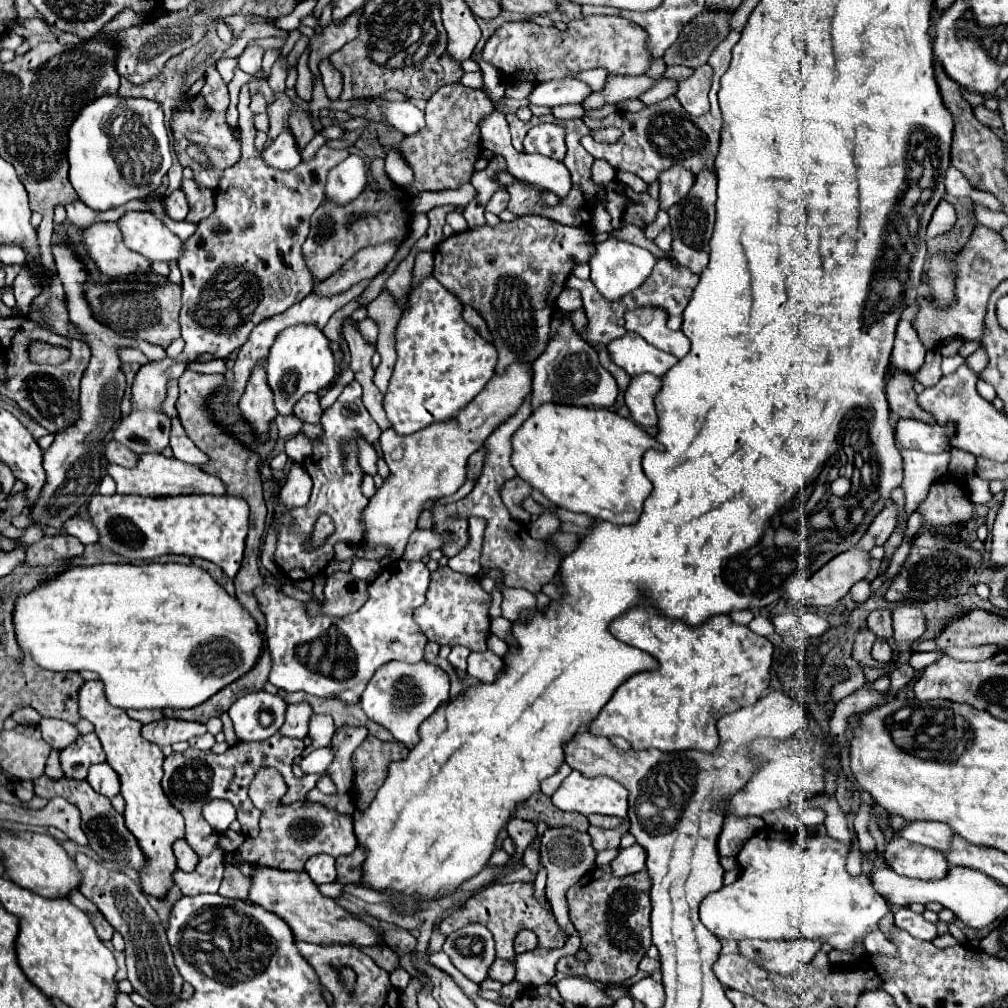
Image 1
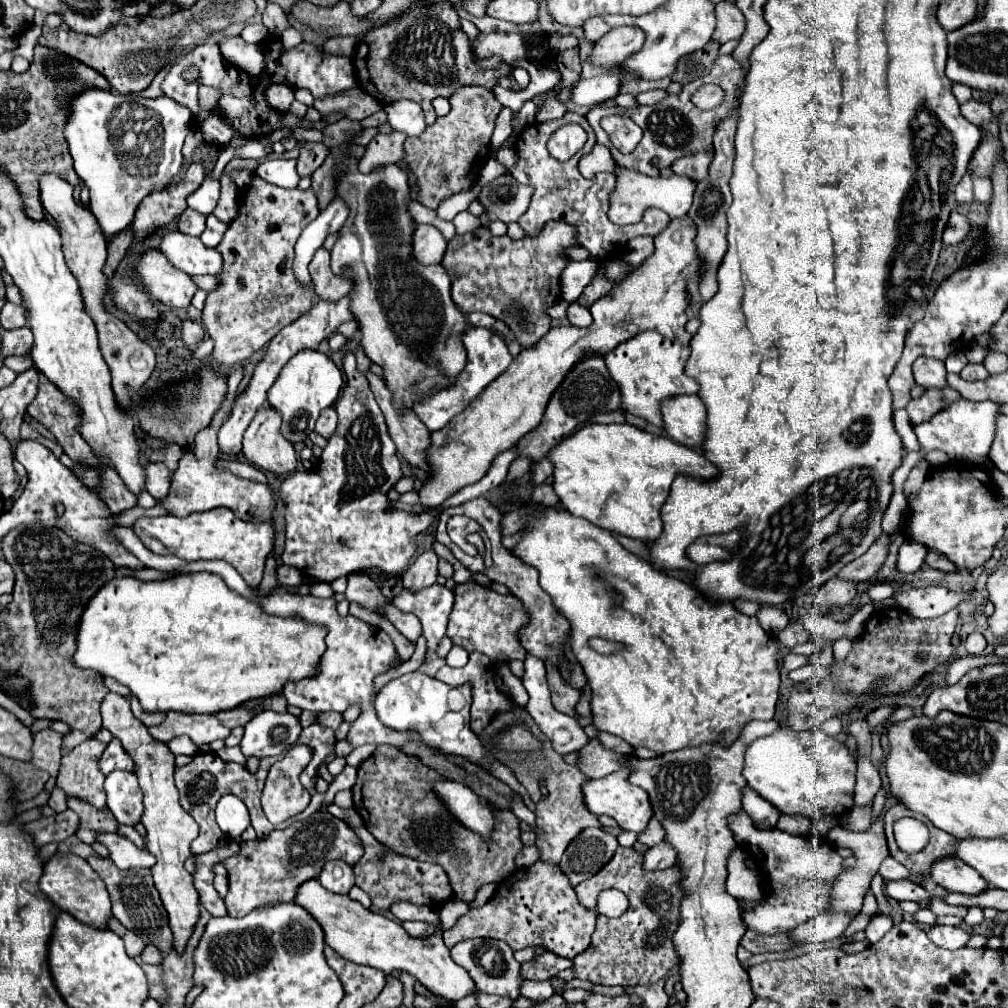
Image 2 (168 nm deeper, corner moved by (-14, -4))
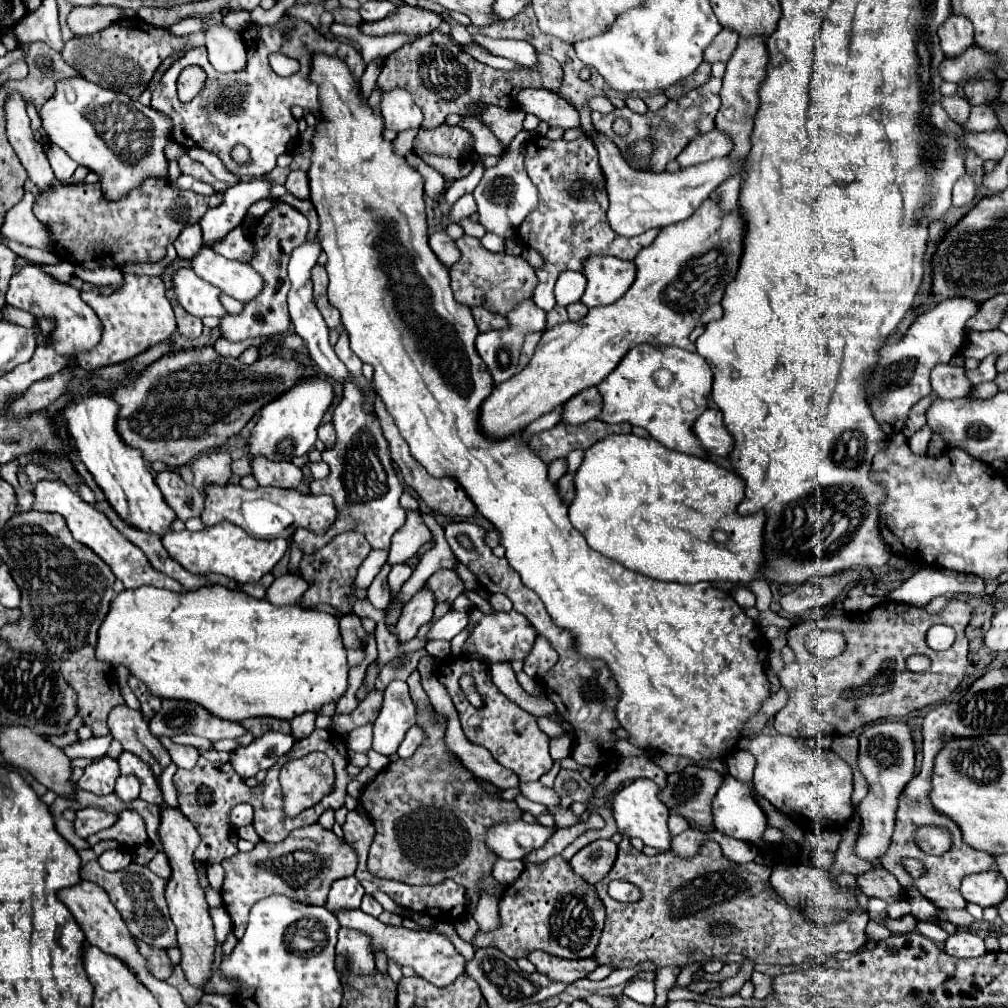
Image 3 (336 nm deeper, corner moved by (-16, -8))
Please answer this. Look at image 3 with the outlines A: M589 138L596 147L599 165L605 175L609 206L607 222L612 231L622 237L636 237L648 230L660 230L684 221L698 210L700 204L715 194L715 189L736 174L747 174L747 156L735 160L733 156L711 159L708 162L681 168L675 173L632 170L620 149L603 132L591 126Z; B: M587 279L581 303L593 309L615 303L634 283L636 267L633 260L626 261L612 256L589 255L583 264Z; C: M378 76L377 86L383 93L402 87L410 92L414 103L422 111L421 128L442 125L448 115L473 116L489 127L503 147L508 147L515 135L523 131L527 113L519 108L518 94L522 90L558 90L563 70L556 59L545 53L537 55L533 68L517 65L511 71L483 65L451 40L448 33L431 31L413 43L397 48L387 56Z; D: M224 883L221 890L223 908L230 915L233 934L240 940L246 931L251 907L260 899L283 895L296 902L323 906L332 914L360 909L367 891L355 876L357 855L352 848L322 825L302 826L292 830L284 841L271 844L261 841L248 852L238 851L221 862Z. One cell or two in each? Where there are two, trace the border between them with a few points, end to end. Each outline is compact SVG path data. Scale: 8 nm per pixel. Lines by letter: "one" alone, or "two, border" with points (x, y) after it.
A: one
B: one
C: two, border (518, 108), (484, 105), (474, 114)
D: two, border (354, 876), (338, 878), (330, 886), (323, 906)

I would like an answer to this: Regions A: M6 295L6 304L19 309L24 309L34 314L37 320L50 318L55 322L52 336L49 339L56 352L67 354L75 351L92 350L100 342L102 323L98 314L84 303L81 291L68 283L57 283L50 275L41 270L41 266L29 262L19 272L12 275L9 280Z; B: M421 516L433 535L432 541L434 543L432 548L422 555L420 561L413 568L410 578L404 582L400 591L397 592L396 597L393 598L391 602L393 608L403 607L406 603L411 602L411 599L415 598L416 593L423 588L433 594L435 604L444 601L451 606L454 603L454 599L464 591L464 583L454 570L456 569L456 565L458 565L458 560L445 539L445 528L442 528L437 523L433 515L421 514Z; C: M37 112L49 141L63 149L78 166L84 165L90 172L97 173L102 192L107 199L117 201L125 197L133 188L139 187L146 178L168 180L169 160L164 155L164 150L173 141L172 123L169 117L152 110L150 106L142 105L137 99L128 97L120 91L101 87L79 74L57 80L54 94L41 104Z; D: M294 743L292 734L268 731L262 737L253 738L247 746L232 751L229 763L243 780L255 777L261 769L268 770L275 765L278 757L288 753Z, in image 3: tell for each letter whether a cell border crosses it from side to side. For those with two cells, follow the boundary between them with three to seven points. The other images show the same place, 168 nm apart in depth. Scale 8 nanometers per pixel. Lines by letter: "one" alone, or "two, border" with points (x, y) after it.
A: one
B: two, border (453, 570), (438, 569), (423, 584), (424, 587)
C: one
D: one

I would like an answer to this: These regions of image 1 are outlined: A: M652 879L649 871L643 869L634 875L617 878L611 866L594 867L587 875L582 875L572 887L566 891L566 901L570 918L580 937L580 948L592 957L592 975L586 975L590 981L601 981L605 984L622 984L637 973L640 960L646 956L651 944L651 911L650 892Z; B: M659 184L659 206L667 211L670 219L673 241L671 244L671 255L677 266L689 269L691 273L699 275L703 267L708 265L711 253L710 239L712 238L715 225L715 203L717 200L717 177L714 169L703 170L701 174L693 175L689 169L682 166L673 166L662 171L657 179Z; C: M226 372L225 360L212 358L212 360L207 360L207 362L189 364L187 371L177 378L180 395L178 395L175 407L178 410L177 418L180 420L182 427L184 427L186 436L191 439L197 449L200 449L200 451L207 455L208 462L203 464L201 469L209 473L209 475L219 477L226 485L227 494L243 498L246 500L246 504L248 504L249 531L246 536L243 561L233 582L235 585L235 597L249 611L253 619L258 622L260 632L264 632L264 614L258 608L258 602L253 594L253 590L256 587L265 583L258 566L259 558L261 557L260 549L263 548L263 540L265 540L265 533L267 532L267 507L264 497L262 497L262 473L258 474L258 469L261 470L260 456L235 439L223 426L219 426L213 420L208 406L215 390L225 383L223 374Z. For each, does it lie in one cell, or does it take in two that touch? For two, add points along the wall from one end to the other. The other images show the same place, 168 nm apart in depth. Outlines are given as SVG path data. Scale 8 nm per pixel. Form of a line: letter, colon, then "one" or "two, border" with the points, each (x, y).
A: one
B: two, border (695, 175), (687, 193), (666, 210)
C: two, border (188, 369), (204, 373), (222, 374)

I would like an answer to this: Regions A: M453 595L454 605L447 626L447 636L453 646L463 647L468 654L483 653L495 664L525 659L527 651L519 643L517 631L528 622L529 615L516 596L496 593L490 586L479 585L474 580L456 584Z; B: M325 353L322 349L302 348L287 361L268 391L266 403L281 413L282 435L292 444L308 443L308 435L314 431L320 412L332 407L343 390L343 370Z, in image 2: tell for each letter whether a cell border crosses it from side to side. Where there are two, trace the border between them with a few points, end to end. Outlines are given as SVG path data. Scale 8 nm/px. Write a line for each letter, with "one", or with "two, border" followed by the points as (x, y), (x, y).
A: one
B: one

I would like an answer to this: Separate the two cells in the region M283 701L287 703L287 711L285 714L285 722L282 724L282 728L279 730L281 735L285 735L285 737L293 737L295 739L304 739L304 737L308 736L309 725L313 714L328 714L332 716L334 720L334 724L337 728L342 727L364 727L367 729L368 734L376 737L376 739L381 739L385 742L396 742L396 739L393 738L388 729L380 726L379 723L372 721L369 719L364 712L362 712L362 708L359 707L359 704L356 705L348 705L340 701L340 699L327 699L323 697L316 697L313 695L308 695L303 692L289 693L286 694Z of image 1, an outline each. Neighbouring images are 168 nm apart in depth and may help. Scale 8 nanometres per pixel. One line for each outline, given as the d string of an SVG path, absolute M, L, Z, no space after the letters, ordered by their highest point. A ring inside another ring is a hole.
M303 692L286 694L283 701L286 701L287 704L307 701L307 703L312 706L313 714L328 714L332 716L337 728L345 726L364 727L367 729L368 734L376 737L376 739L381 739L389 743L396 742L396 739L388 732L388 729L372 721L372 719L369 719L367 715L362 712L362 708L359 707L359 704L348 705L340 701L340 699L316 697Z
M307 701L287 704L285 722L282 724L279 733L285 735L285 737L304 739L304 737L308 736L312 717L313 709Z

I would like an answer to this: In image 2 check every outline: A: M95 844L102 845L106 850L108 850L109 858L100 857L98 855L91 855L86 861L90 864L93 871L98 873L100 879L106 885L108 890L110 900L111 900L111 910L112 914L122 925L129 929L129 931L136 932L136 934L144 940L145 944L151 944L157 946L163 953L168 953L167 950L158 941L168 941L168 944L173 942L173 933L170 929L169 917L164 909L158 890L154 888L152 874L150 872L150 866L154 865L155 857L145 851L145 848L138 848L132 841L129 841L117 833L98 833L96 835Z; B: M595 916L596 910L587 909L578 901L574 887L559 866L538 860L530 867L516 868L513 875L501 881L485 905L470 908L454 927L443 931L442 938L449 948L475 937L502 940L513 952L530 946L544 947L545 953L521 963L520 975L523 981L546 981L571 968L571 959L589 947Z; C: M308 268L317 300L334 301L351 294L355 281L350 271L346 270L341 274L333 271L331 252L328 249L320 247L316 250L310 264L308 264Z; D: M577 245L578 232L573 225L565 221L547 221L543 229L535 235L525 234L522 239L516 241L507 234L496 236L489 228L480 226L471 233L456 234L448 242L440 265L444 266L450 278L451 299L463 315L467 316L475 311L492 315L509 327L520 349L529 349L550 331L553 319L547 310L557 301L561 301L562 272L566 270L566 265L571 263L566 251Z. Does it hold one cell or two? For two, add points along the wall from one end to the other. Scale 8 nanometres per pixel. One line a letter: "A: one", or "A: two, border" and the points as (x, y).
A: two, border (110, 858), (121, 869), (134, 867), (149, 868)
B: two, border (546, 950), (558, 955), (570, 959)
C: one
D: one

